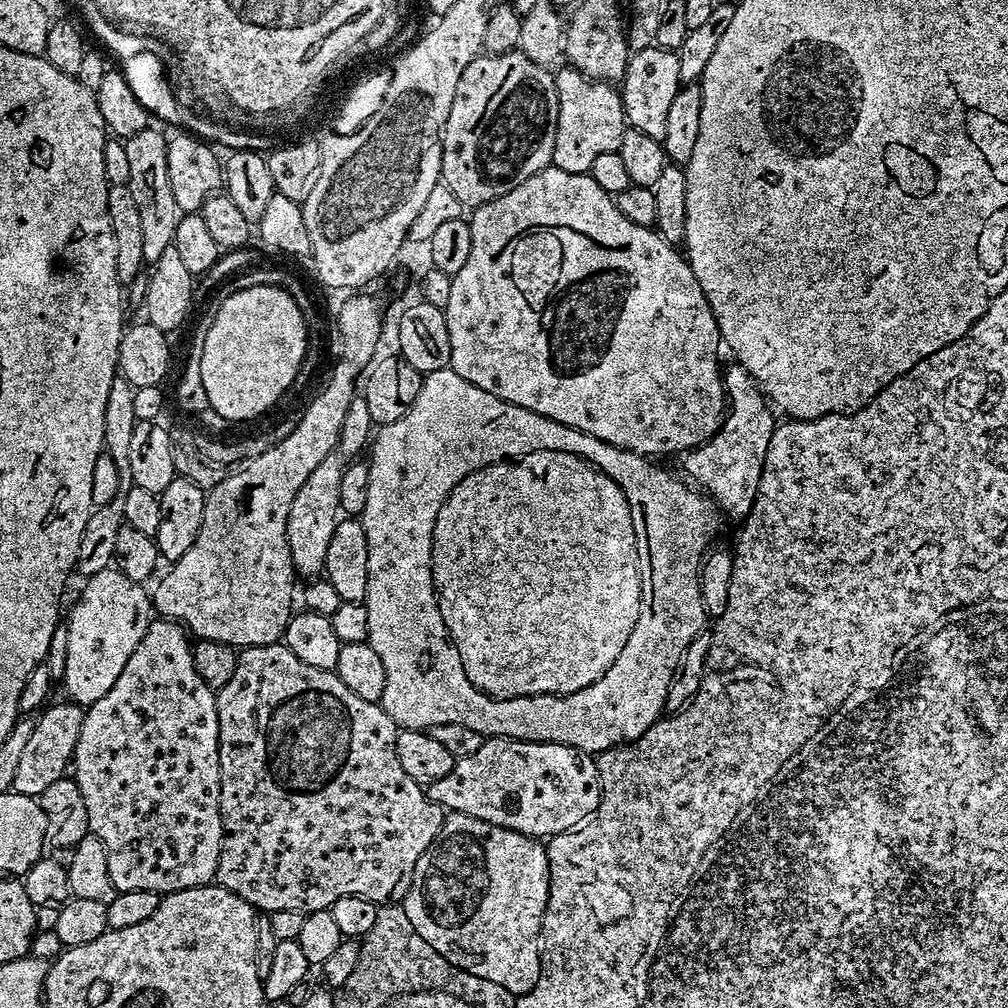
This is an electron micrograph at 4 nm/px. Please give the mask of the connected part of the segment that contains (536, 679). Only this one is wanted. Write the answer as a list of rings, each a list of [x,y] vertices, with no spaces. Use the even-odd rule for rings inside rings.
[[[538,450],[534,454],[503,460],[485,468],[474,470],[450,490],[446,502],[438,510],[432,535],[432,583],[436,586],[436,599],[440,601],[440,613],[448,631],[448,638],[455,644],[462,658],[462,666],[470,682],[488,696],[565,696],[578,690],[586,690],[622,654],[622,646],[638,622],[640,609],[640,559],[636,545],[636,531],[626,502],[626,494],[601,468],[595,468],[588,460],[558,450]]]

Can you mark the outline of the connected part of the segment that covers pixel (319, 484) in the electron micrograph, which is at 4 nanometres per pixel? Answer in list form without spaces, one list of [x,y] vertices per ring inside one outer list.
[[[339,455],[324,456],[322,462],[308,472],[305,480],[301,480],[298,494],[292,496],[290,510],[286,514],[284,534],[290,546],[290,558],[295,575],[316,578],[324,571],[326,550],[330,547],[330,538],[334,538],[336,521],[341,515],[338,502],[338,486],[342,482],[346,464]]]

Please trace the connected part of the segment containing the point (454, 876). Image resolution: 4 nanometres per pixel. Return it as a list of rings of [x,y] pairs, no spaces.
[[[448,812],[444,818],[444,825],[438,834],[438,838],[418,858],[418,866],[412,871],[412,885],[408,887],[408,893],[404,896],[402,907],[406,918],[414,925],[414,930],[442,954],[454,966],[466,970],[470,974],[478,974],[478,978],[486,978],[498,982],[506,990],[510,990],[512,995],[519,998],[525,992],[529,992],[538,982],[540,977],[540,954],[542,951],[542,941],[540,939],[540,927],[544,921],[544,911],[548,901],[548,850],[539,839],[527,836],[521,832],[515,832],[502,826],[494,826],[490,822],[482,822],[482,818],[470,818],[470,814],[461,812]]]

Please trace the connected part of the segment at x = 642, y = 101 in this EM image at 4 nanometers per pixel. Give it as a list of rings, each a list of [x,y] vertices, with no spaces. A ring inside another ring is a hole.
[[[653,46],[629,55],[622,87],[619,89],[620,100],[624,103],[627,127],[642,130],[642,134],[650,134],[650,138],[663,142],[666,138],[666,117],[670,105],[674,103],[674,94],[678,94],[682,86],[678,74],[679,65],[679,55],[670,48]]]

